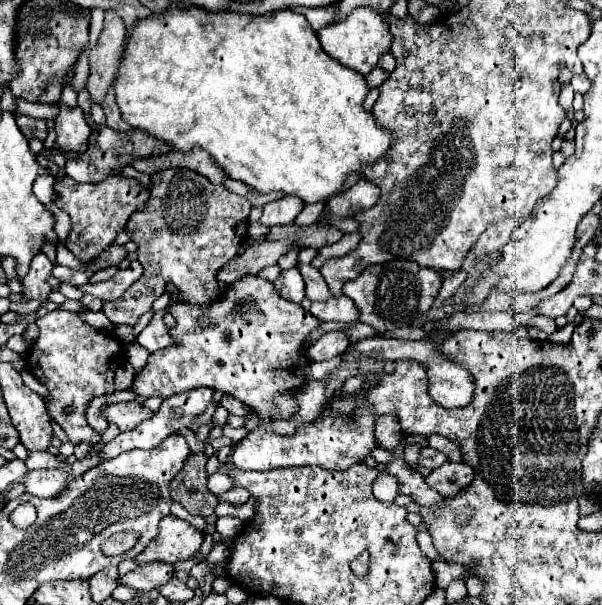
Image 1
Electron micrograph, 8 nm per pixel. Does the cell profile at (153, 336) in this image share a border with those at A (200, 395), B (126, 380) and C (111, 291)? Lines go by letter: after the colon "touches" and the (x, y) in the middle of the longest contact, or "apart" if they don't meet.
A: apart
B: apart
C: apart

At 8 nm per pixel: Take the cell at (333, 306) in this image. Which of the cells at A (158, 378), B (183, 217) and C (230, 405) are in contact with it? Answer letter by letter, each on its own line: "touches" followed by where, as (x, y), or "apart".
A: touches (314, 316)
B: apart
C: apart

